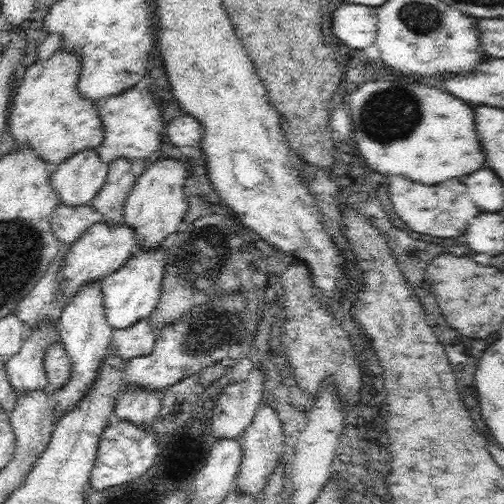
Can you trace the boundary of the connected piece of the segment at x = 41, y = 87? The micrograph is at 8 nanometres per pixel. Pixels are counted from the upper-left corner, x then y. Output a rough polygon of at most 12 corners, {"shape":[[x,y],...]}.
{"shape":[[60,48],[25,71],[8,125],[50,164],[96,149],[104,127]]}

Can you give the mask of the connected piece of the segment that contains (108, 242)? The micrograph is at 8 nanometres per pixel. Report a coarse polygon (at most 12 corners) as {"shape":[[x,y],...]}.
{"shape":[[92,224],[65,255],[61,294],[116,272],[139,250],[135,230]]}

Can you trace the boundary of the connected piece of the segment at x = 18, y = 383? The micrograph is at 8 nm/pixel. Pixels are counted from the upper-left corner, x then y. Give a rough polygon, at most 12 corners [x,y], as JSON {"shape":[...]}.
{"shape":[[56,325],[27,329],[18,354],[5,361],[17,392],[47,388],[43,362],[60,340]]}

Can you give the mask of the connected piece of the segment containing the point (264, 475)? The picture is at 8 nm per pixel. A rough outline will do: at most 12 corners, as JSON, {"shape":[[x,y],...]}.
{"shape":[[262,401],[238,441],[234,489],[257,497],[285,449],[278,413]]}

